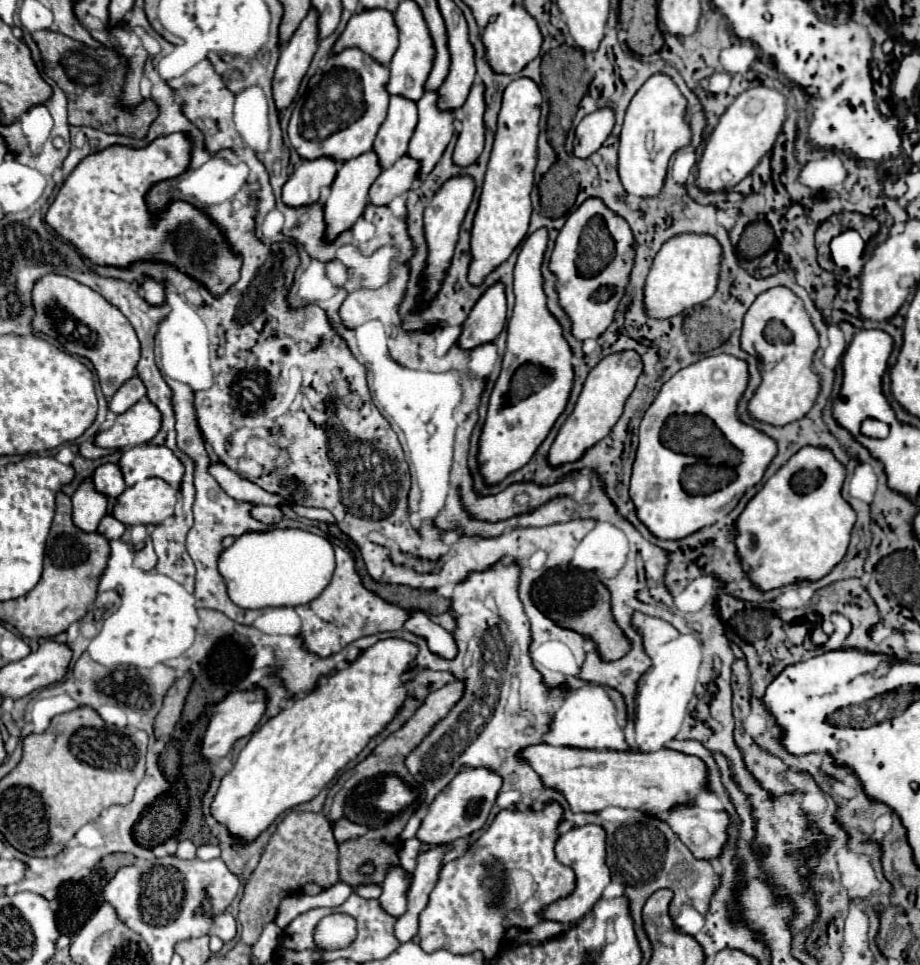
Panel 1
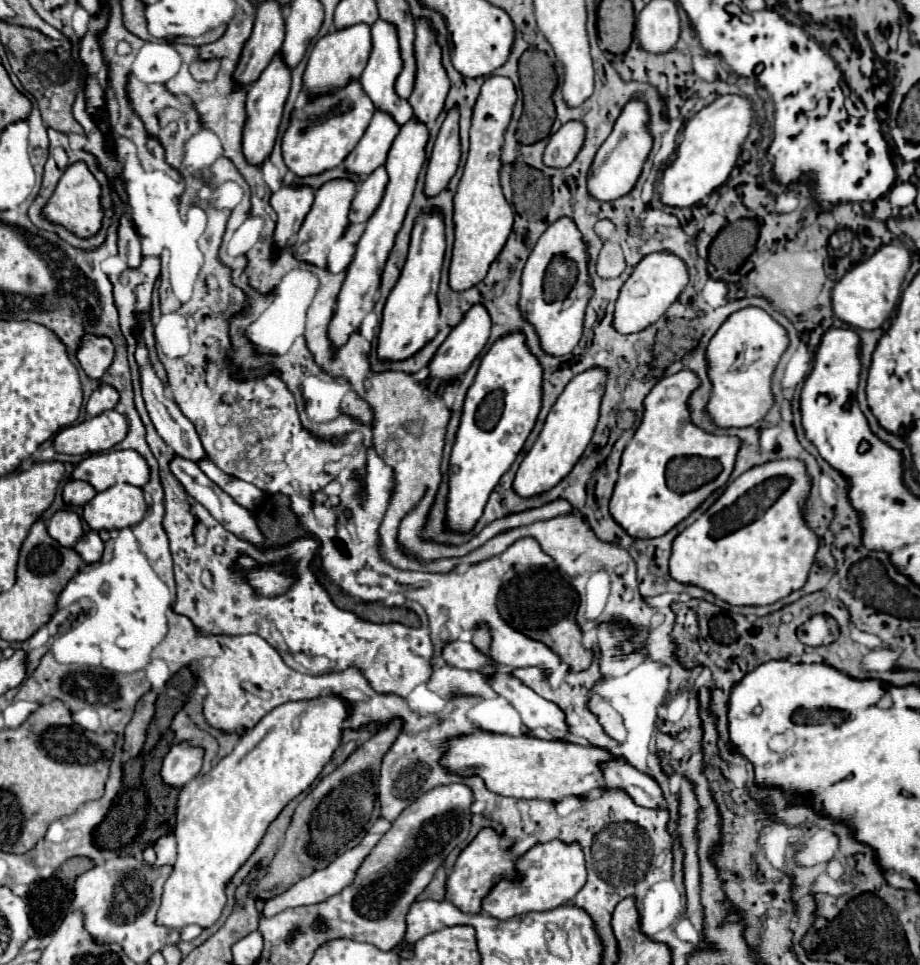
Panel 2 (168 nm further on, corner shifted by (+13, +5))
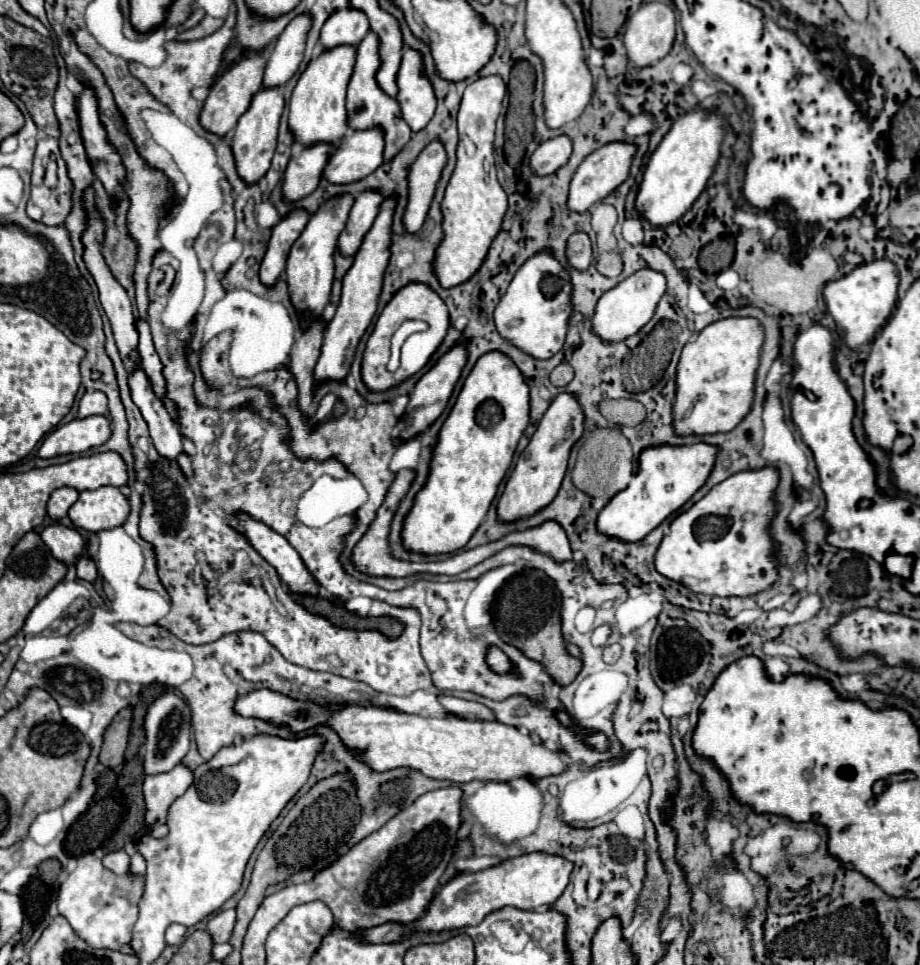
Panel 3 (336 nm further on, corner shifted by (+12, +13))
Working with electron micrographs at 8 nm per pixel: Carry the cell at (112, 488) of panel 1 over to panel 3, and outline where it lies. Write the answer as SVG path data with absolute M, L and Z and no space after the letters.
M67 487L55 489L49 497L49 503L47 503L47 515L53 521L61 521L67 515L69 507L77 501L77 497L79 497L79 493L75 489L67 489Z

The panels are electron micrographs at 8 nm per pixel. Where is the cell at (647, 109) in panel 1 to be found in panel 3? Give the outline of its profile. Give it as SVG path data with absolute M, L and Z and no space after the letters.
M607 143L587 155L583 163L577 167L571 185L569 185L569 199L567 199L567 209L575 213L585 213L589 211L591 205L597 201L605 199L613 189L617 189L627 177L629 177L629 167L635 155L635 145L631 143Z

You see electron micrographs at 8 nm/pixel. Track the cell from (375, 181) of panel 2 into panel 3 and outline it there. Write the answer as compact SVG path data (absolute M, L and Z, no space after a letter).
M359 193L359 197L355 197L355 205L351 207L347 225L337 243L343 257L353 257L359 251L367 231L373 227L373 221L381 211L381 203L383 197L379 197L379 193Z

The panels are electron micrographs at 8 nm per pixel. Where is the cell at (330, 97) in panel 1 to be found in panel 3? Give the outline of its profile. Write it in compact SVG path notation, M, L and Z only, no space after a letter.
M319 143L319 145L303 149L299 157L289 161L285 179L283 179L283 201L285 203L295 203L311 195L317 189L331 149L333 145Z

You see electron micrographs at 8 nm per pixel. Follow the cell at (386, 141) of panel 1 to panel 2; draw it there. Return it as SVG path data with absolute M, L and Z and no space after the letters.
M376 109L364 137L358 141L354 151L346 157L346 169L354 175L372 173L376 167L384 165L390 145L398 135L400 125L386 111Z

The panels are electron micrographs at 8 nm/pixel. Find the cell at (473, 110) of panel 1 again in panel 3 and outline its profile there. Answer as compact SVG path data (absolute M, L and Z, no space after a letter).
M431 141L411 163L407 175L407 207L403 213L403 227L407 233L415 233L421 229L445 161L447 157L443 145L439 145L439 141Z

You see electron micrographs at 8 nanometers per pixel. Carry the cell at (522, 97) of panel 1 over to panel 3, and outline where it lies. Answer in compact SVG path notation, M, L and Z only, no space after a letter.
M481 77L467 85L461 107L457 111L457 165L447 183L441 213L443 213L443 239L435 251L433 273L437 275L443 289L451 289L465 283L483 263L491 241L501 229L503 215L507 211L507 195L497 181L493 139L495 123L501 113L501 101L507 93L507 85L501 77Z

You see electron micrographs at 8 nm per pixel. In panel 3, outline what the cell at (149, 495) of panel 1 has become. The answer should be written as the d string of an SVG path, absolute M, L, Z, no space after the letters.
M99 487L95 491L81 491L67 517L71 519L73 527L97 533L123 525L127 513L127 497L123 497L117 487Z

